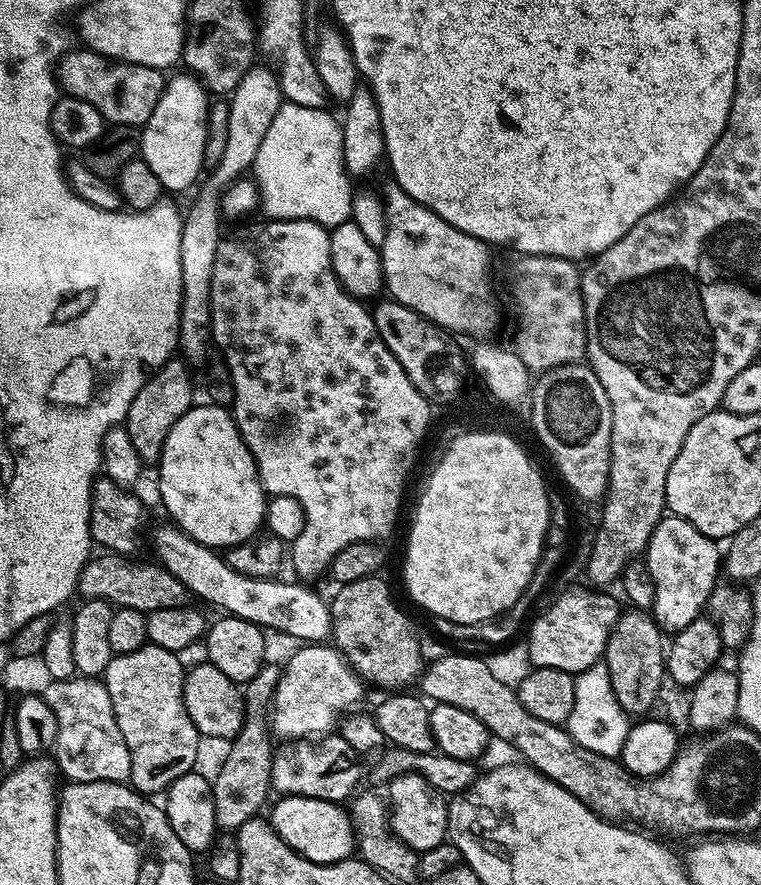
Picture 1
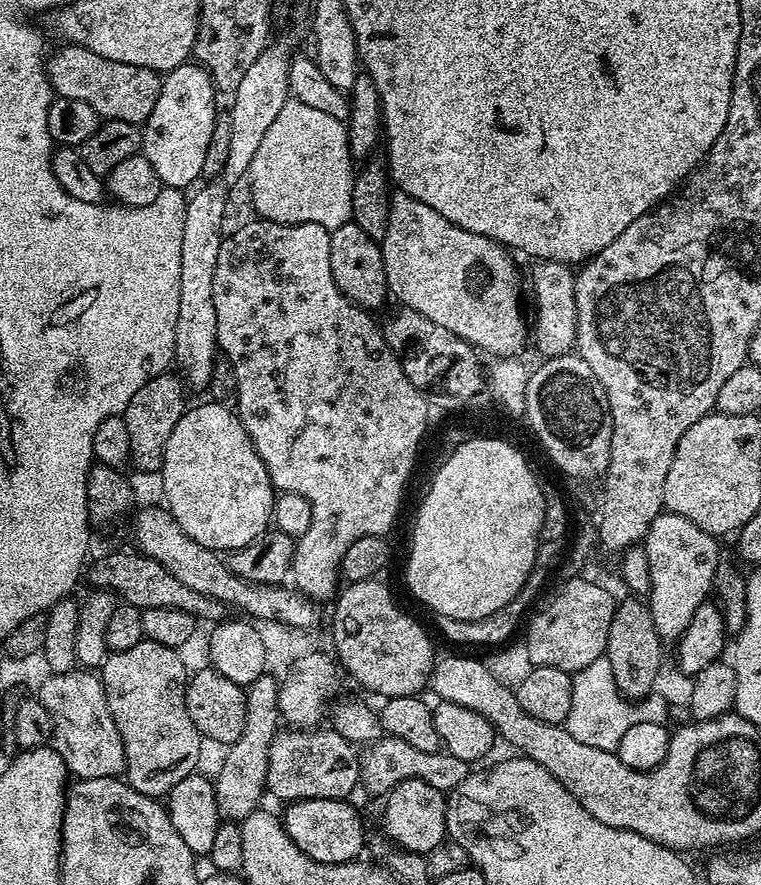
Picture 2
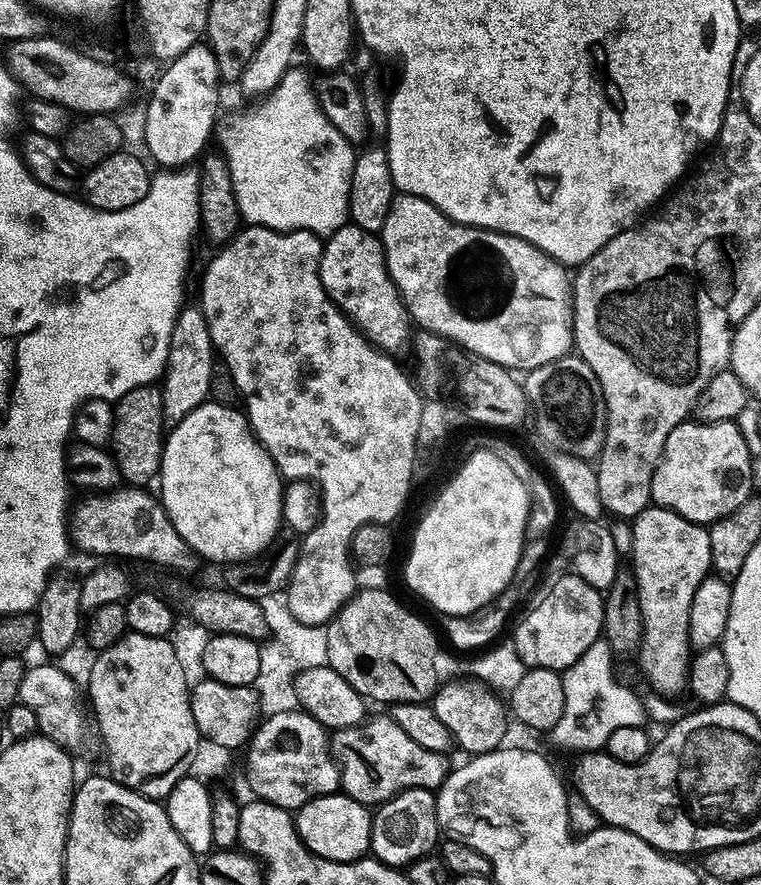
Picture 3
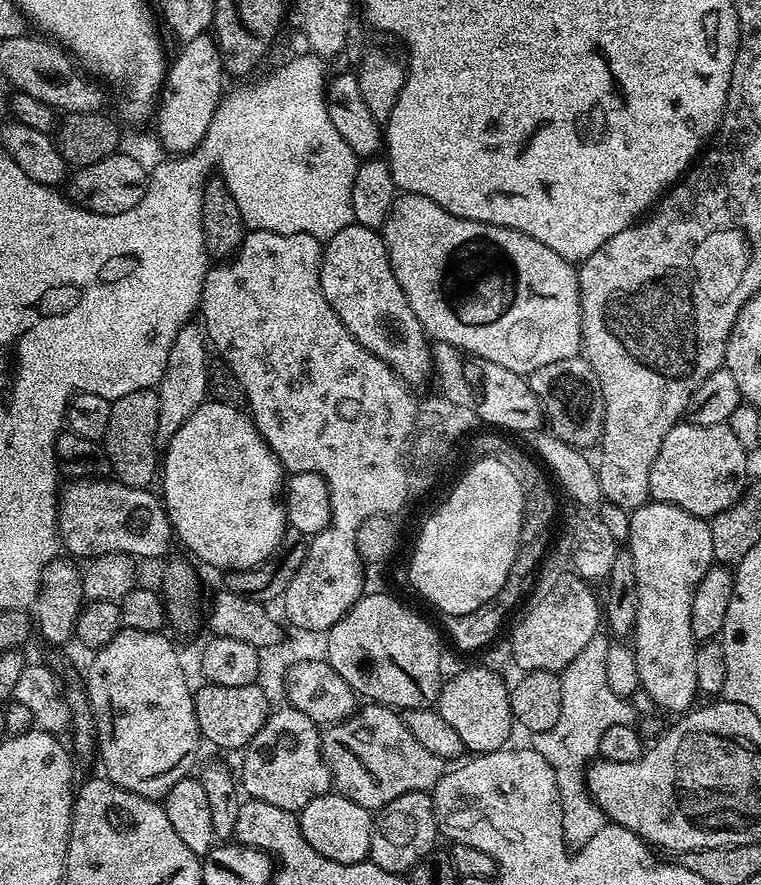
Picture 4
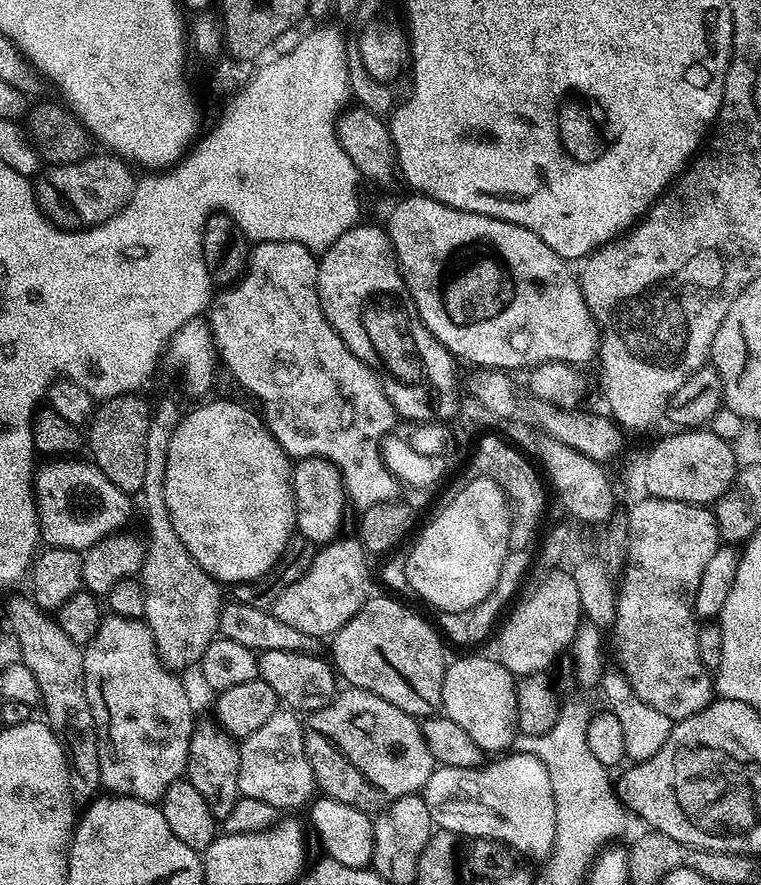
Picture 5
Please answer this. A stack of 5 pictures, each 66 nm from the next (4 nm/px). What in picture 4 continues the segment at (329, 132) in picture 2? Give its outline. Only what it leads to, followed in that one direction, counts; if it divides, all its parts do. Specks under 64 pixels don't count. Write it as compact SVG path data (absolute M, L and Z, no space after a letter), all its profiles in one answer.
M315 54L307 55L296 56L293 60L286 61L277 72L270 73L268 80L262 81L261 84L252 84L249 88L238 89L237 92L230 93L229 91L220 101L217 109L214 110L205 136L192 152L195 156L204 160L204 164L196 172L198 182L207 184L213 175L212 171L214 168L217 168L220 171L217 172L219 179L223 180L224 185L230 190L234 202L238 202L238 210L242 214L244 223L249 229L259 230L261 232L277 232L278 234L305 232L318 241L327 242L334 234L338 234L338 230L342 230L347 224L353 223L352 207L350 206L350 190L354 190L354 174L356 173L358 157L350 150L350 146L346 146L342 134L338 134L338 130L334 130L334 122L330 122L330 118L328 117L326 75L324 76L325 61Z

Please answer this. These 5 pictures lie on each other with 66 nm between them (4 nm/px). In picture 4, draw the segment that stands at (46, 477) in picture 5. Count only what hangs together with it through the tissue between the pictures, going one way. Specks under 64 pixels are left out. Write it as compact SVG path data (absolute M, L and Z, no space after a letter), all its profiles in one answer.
M76 478L73 479L73 481L73 484L65 483L63 487L59 489L58 503L56 506L56 531L60 537L63 551L68 551L69 553L65 553L67 553L69 557L77 558L76 556L88 556L84 558L95 558L98 556L105 556L110 552L121 552L122 554L126 554L133 558L145 556L146 559L152 560L155 556L165 555L164 557L167 557L169 555L169 553L167 554L168 547L170 547L171 544L174 544L174 533L172 531L172 523L168 520L168 510L164 507L161 497L157 495L157 493L155 496L155 494L152 493L152 490L149 490L148 488L131 488L112 478Z

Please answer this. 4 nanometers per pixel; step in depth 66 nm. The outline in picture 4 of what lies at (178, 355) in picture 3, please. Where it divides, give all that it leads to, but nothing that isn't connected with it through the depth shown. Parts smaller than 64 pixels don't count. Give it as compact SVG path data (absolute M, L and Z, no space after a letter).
M196 322L181 324L170 346L162 378L155 389L158 394L157 445L167 446L174 434L178 434L184 423L209 399L207 351L209 352L209 349L206 347L206 333L203 327Z

